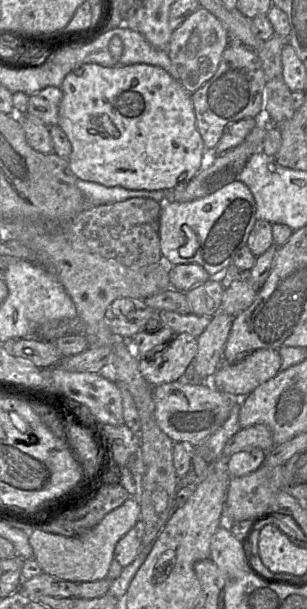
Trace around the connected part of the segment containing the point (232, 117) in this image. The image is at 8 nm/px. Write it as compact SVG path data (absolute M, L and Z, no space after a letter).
M231 40L213 77L191 95L197 129L207 149L215 149L227 124L262 116L266 83L257 52Z

